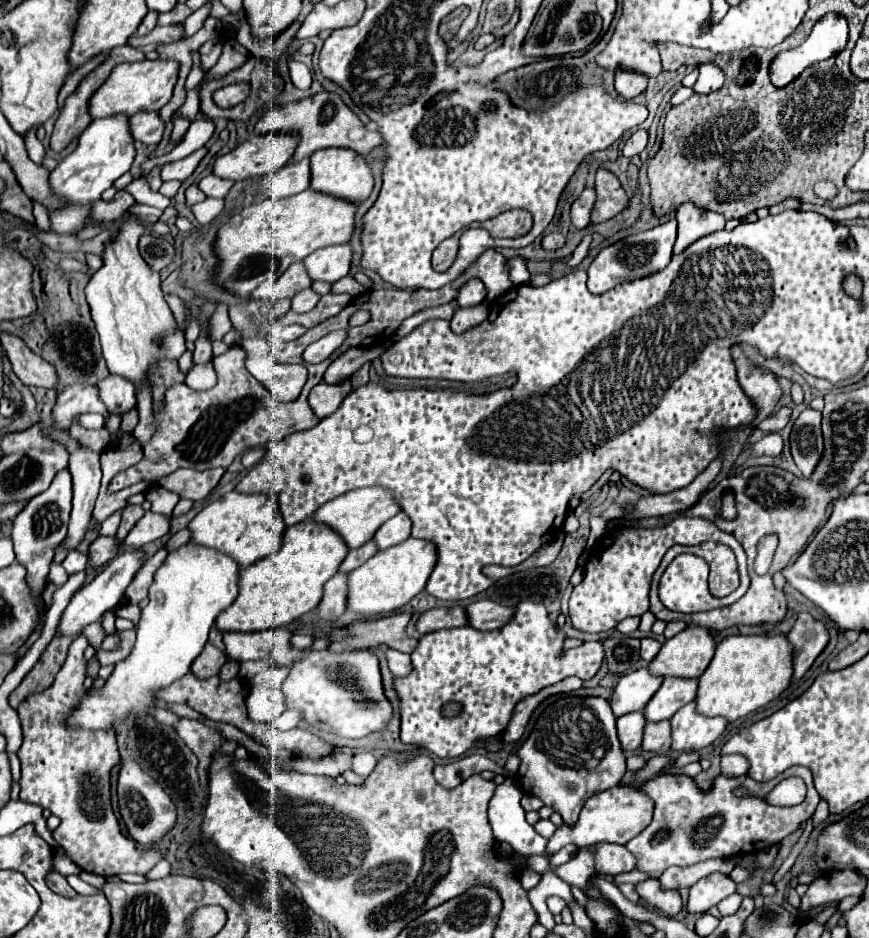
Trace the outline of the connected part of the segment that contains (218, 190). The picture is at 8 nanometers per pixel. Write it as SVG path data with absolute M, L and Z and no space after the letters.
M206 175L200 179L200 189L206 193L206 197L226 197L226 193L230 191L230 187L234 185L232 181L224 181L218 179L216 175Z

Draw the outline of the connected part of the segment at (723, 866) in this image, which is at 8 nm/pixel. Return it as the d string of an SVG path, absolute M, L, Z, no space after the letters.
M710 859L710 861L702 861L686 869L670 867L662 873L660 883L664 889L684 889L684 887L692 887L704 875L710 875L716 871L730 873L730 869L734 869L734 863L730 859Z

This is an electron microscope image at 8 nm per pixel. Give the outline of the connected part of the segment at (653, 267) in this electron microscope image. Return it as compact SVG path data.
M668 219L666 223L660 223L658 227L648 229L642 235L636 235L634 239L616 241L616 243L600 249L600 253L590 263L590 269L588 269L588 289L592 293L604 293L618 283L642 279L642 277L662 271L672 259L674 241L676 241L676 219Z

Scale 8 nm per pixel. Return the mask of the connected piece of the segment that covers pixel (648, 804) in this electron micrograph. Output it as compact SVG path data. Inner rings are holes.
M616 785L612 789L606 789L602 793L596 793L586 801L582 807L578 821L574 825L562 823L556 827L554 835L548 841L548 847L552 853L560 851L566 845L576 845L576 847L588 847L598 841L610 841L610 843L620 843L624 845L632 837L636 837L644 827L650 825L652 821L652 809L654 803L650 797L646 797L640 789L634 785Z

